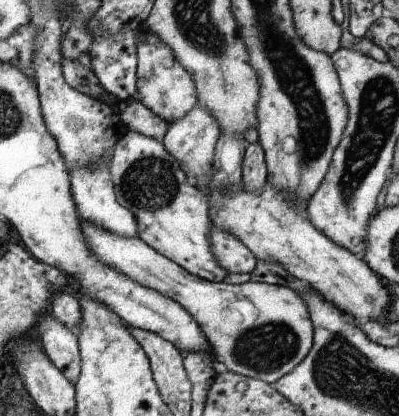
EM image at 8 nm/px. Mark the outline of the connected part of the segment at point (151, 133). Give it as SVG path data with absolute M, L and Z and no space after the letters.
M129 98L118 103L118 112L127 130L135 130L153 139L164 139L170 124L155 115L139 100Z

